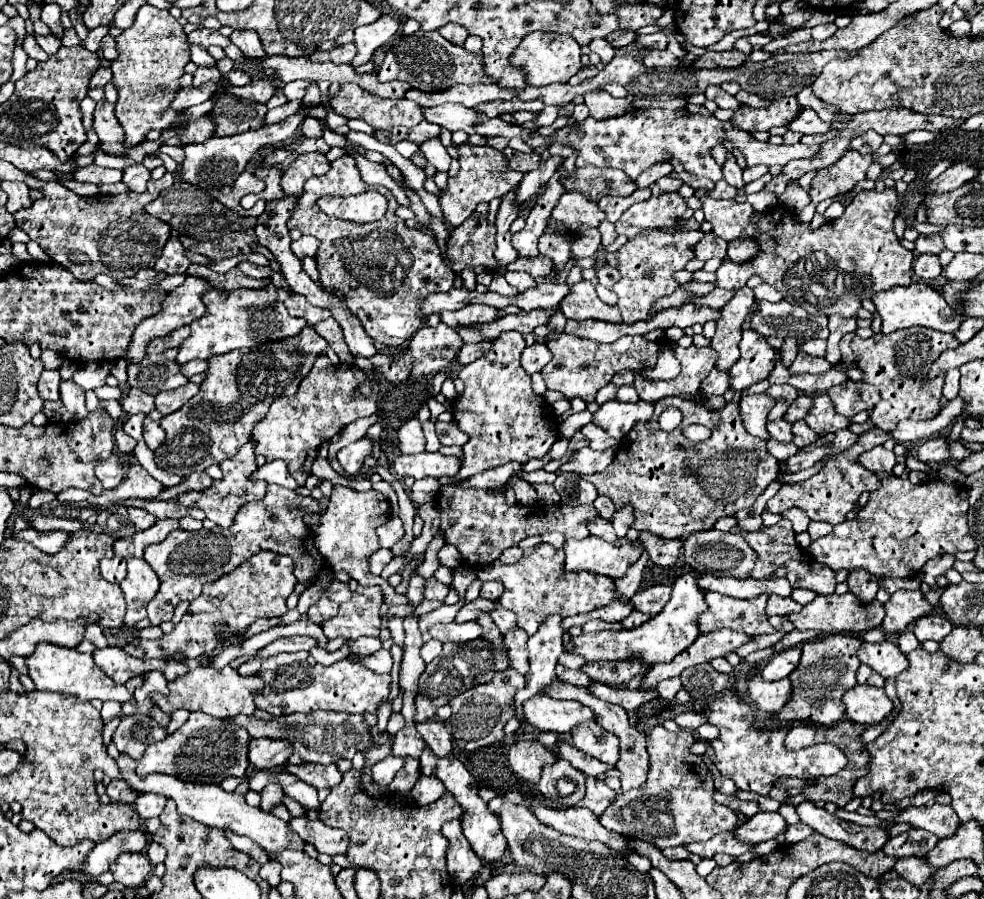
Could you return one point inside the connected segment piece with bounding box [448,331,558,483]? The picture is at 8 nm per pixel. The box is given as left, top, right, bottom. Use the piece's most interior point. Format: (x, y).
(506, 421)

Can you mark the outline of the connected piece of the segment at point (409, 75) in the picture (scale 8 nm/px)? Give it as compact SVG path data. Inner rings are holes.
M416 31L412 35L400 35L386 51L378 81L408 81L422 91L442 91L456 83L492 83L482 69L482 53L470 53L460 45L452 45L438 31Z

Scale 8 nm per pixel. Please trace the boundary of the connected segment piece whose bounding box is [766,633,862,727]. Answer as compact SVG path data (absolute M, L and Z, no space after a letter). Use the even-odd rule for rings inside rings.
M836 633L818 641L804 643L800 665L788 677L792 681L792 701L788 701L788 705L784 705L780 713L774 713L766 721L766 725L780 727L782 723L800 721L800 723L828 727L844 719L842 695L856 685L856 671L860 667L856 651L860 649L860 645L862 641L850 633Z

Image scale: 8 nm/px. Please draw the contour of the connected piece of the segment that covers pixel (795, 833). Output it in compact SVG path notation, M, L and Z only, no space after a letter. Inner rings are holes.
M796 823L796 825L790 825L788 829L786 829L786 843L796 843L796 841L802 841L802 839L806 839L808 835L812 833L812 829L808 827L808 825L804 825L804 823Z

